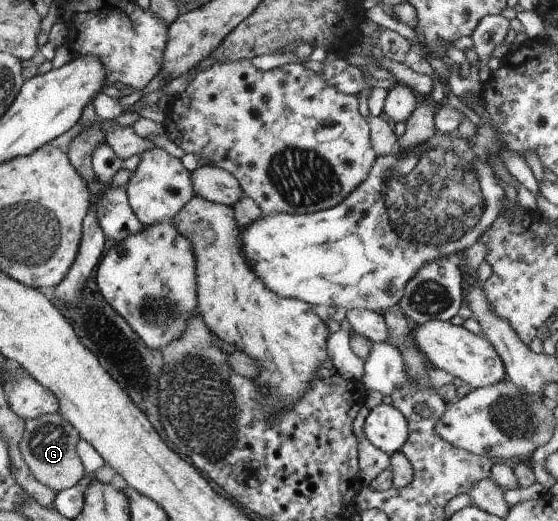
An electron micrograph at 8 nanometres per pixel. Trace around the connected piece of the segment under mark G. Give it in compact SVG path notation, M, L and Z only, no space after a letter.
M57 413L43 414L33 420L23 420L23 433L19 440L18 450L23 463L35 481L57 494L85 479L83 466L75 451L78 440L73 426Z

